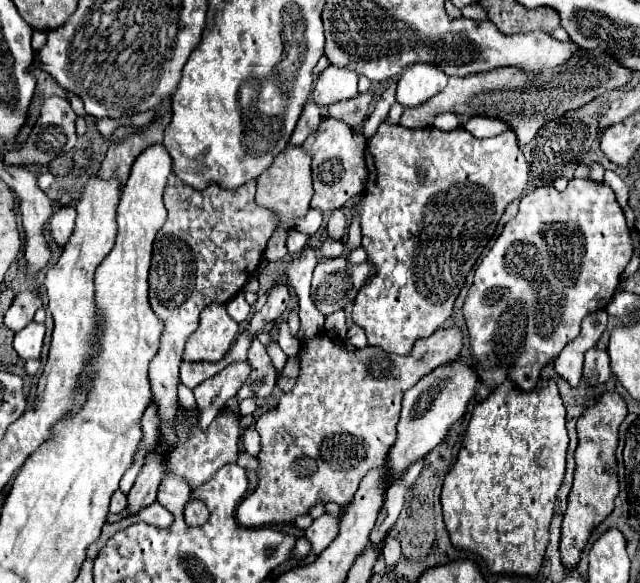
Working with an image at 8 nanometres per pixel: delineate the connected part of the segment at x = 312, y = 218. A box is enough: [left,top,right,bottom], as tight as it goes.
[291,208,321,236]

